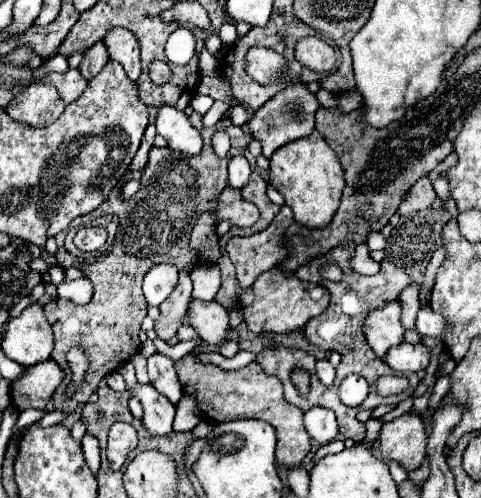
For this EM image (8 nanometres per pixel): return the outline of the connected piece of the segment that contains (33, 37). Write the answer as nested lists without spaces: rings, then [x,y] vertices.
[[[63,2],[59,16],[53,20],[53,24],[47,26],[37,26],[31,24],[23,34],[19,34],[19,42],[25,44],[27,48],[35,48],[37,56],[47,62],[53,58],[53,54],[59,50],[59,46],[63,44],[65,36],[69,34],[69,30],[73,28],[73,24],[79,20],[79,12],[69,4]]]

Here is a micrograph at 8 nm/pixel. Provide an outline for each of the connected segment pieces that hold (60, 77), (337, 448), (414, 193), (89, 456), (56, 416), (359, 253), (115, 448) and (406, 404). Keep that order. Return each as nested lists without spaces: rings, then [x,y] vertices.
[[[67,70],[63,74],[61,72],[47,72],[43,78],[31,80],[31,84],[35,84],[35,82],[37,84],[53,84],[67,104],[73,102],[75,98],[79,98],[87,86],[87,80],[81,76],[79,70]]]
[[[333,440],[333,442],[329,442],[329,444],[325,444],[325,446],[321,446],[317,452],[315,452],[315,456],[313,456],[313,464],[317,464],[321,458],[325,458],[327,454],[337,454],[337,452],[341,452],[345,448],[345,442],[343,440]]]
[[[423,176],[423,178],[407,192],[407,200],[401,202],[401,206],[399,206],[397,212],[399,212],[401,216],[407,216],[407,214],[411,214],[411,212],[425,210],[425,208],[429,208],[429,206],[435,202],[435,198],[437,198],[437,194],[435,194],[429,178]]]
[[[85,434],[83,440],[81,440],[81,448],[83,448],[83,456],[85,456],[87,466],[91,468],[93,474],[97,474],[99,468],[101,468],[101,464],[99,464],[99,442],[97,442],[97,438]]]
[[[53,410],[53,412],[47,412],[39,422],[35,422],[37,426],[51,426],[51,424],[59,424],[59,422],[63,422],[67,416],[63,414],[63,412],[59,412],[59,410]]]
[[[361,242],[355,248],[355,260],[353,260],[353,270],[359,274],[375,274],[379,270],[379,264],[371,260],[369,256],[369,248],[367,242]]]
[[[117,422],[109,430],[109,440],[107,440],[107,458],[111,470],[119,470],[123,462],[127,460],[129,452],[135,450],[137,446],[137,432],[131,424]]]
[[[409,397],[406,400],[401,401],[398,407],[380,417],[380,421],[382,423],[384,421],[391,421],[407,412],[410,412],[413,408],[413,401],[414,401],[413,397]]]

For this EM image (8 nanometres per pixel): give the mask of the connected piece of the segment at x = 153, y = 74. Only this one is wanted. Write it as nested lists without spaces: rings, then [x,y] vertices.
[[[153,60],[153,62],[151,62],[151,68],[149,68],[149,78],[151,78],[153,84],[157,84],[157,86],[165,84],[165,82],[171,78],[171,68],[169,68],[169,64],[163,62],[163,60]]]

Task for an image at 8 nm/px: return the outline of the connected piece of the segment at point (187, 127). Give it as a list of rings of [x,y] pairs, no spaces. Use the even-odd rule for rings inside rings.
[[[167,104],[159,106],[155,116],[155,126],[157,126],[157,134],[161,134],[167,140],[169,148],[187,152],[191,156],[201,152],[203,146],[201,134],[197,132],[197,128],[189,124],[185,112]]]

